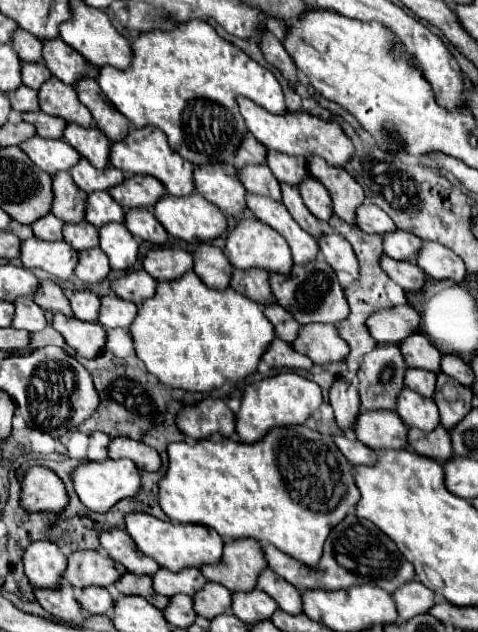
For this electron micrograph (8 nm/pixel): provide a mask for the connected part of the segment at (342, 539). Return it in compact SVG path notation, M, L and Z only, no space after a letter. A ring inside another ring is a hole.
M351 509L347 517L327 537L319 571L309 569L307 565L291 559L289 555L283 555L283 551L275 551L275 547L271 545L265 545L263 549L269 569L273 569L277 575L281 575L297 589L337 591L337 589L349 589L353 585L373 585L381 587L387 593L395 593L401 585L415 581L415 567L411 567L411 563L403 559L403 553L399 553L393 539L389 539L383 531L379 531L371 521L359 519L355 515L355 509Z

